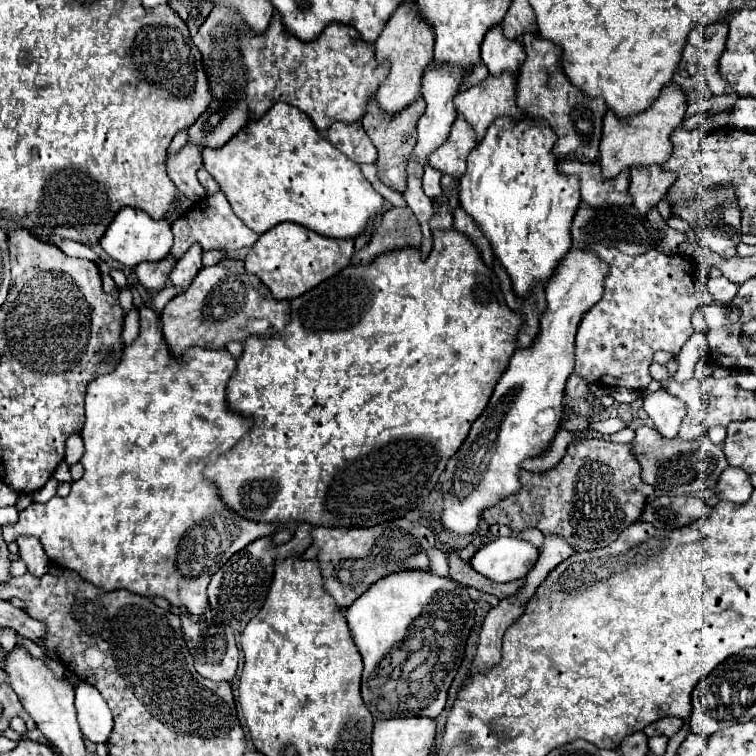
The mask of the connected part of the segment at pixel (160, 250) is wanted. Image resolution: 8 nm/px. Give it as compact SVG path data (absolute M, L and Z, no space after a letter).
M123 207L109 223L105 235L99 239L99 245L105 249L105 253L125 267L135 267L143 261L165 259L171 251L171 243L173 243L173 233L169 221L167 219L155 221L143 209L135 209L135 207Z

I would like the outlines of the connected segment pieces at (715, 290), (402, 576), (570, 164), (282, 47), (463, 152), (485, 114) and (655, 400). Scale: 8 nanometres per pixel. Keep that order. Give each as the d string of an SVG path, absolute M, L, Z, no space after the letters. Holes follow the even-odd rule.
M717 277L717 279L707 281L707 291L717 303L725 305L725 303L731 303L733 297L737 295L737 285L725 277Z
M399 571L399 575L387 575L387 579L373 583L371 591L365 591L351 607L347 607L345 617L365 663L361 693L373 717L435 719L445 709L447 691L463 661L465 643L473 627L475 603L465 587L449 577L439 577L433 571ZM415 619L419 619L417 633L421 633L419 629L429 629L425 631L429 657L415 671L403 673L403 663L409 653L403 653L401 647L407 639L415 639L413 635L409 637Z
M559 161L559 171L565 175L577 175L581 179L581 199L589 207L603 205L623 205L629 203L629 169L621 171L615 179L603 179L599 161L581 163L581 161Z
M215 5L205 23L193 35L193 43L199 47L203 55L203 65L211 83L211 91L215 99L247 99L249 103L249 119L259 119L267 113L275 103L283 101L299 111L307 113L319 131L329 129L333 123L355 123L365 115L367 95L375 93L383 79L387 77L387 63L377 63L375 47L361 39L359 31L351 25L327 25L325 31L313 41L301 41L291 35L281 21L281 15L275 13L271 17L269 27L263 33L255 33L243 23L243 17L225 5Z
M457 115L447 141L429 155L429 165L439 169L441 173L451 173L453 177L461 177L467 169L465 159L475 145L477 143L475 135L471 135L471 127L467 127L467 123L463 123L463 119L459 119Z
M503 73L497 77L489 75L481 83L461 91L455 97L455 107L475 129L477 141L481 141L495 117L509 115L513 119L519 119L523 115L519 113L515 97L517 97L515 75L511 73Z
M659 389L643 399L643 409L653 419L655 429L663 437L675 437L679 431L679 425L685 417L685 405L667 393L665 389Z

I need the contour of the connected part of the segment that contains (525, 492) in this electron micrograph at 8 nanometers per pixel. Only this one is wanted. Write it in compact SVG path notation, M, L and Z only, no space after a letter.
M607 439L579 441L567 449L561 463L555 469L551 469L549 473L539 475L539 473L523 471L523 475L519 475L519 481L523 483L523 489L519 491L519 495L509 495L507 499L503 499L503 503L497 503L495 507L489 507L487 511L483 511L483 519L489 525L501 523L501 525L509 527L513 531L513 535L517 535L529 527L539 529L543 535L563 535L563 539L567 539L567 543L571 543L575 549L583 549L583 551L607 547L619 537L621 531L625 531L631 523L635 523L639 519L639 515L645 507L645 501L653 493L653 487L643 483L639 471L641 471L641 467L639 467L637 459L633 457L633 449L629 443L621 445L621 443L613 443Z

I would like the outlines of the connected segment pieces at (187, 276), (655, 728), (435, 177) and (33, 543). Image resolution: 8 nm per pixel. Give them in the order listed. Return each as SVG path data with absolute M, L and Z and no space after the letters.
M195 243L195 247L189 247L187 255L183 255L183 259L179 259L179 263L175 265L175 269L169 275L169 279L175 287L187 287L195 279L195 275L203 267L201 255L203 255L203 249L199 247L199 243Z
M663 717L663 719L647 725L647 727L643 729L643 733L645 733L647 737L653 737L653 735L671 737L671 735L675 735L681 727L683 727L683 721L681 721L679 717Z
M427 165L427 167L425 167L425 175L423 175L423 189L425 189L427 197L437 199L437 197L441 195L441 185L439 185L439 181L441 181L441 173L435 171L435 169L431 169L431 167Z
M19 537L17 545L19 545L19 555L27 563L31 575L41 577L49 571L49 557L45 555L37 537Z

